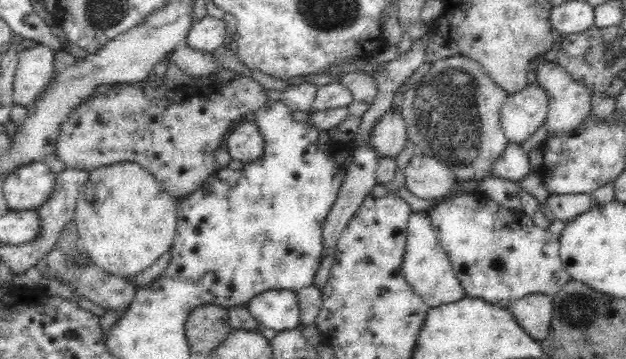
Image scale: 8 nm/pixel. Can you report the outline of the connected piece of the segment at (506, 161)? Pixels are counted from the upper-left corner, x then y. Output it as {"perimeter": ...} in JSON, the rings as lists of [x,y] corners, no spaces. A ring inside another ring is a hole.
{"perimeter":[[[509,142],[499,157],[492,161],[490,175],[519,182],[532,170],[527,159],[527,150]]]}

